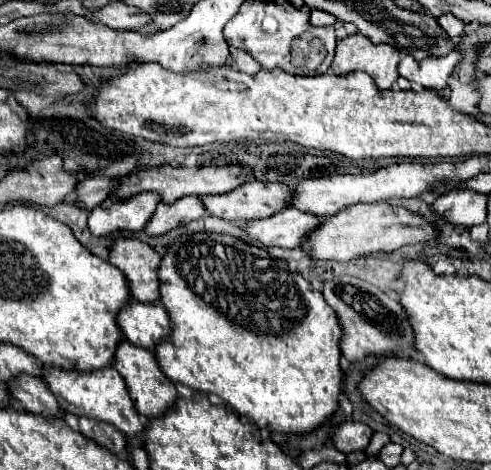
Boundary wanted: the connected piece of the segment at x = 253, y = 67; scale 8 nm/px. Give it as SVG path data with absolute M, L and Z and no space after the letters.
M229 45L229 51L231 51L231 59L235 61L235 67L239 71L245 71L249 75L255 75L261 71L261 65L251 55L247 55L245 51L239 51L237 47L231 47L231 45Z

